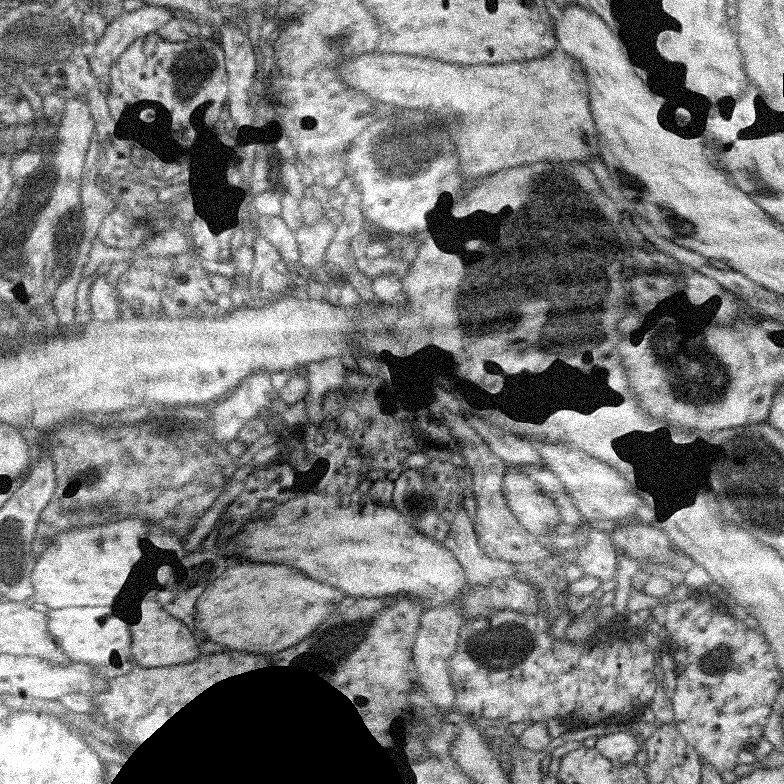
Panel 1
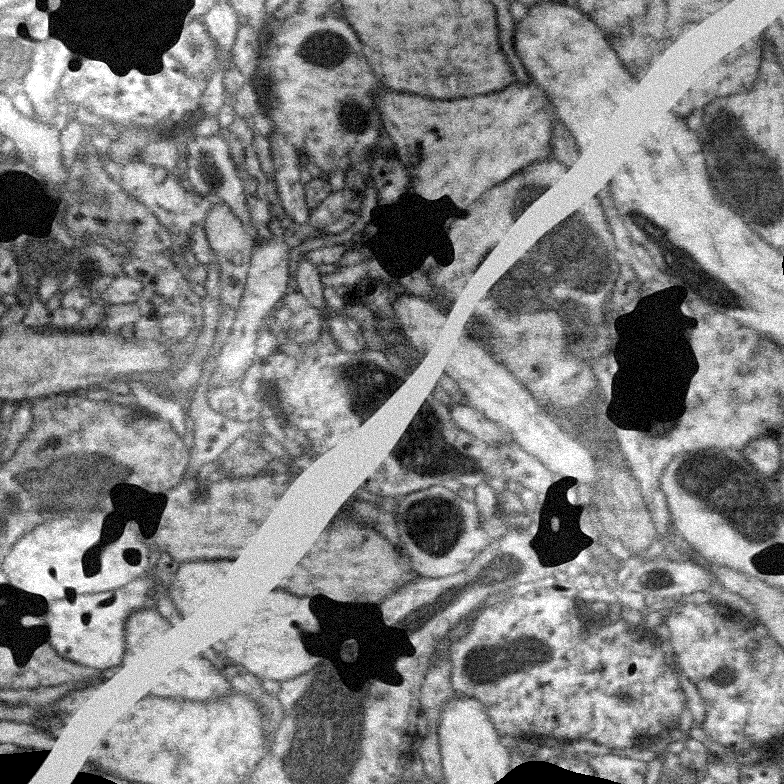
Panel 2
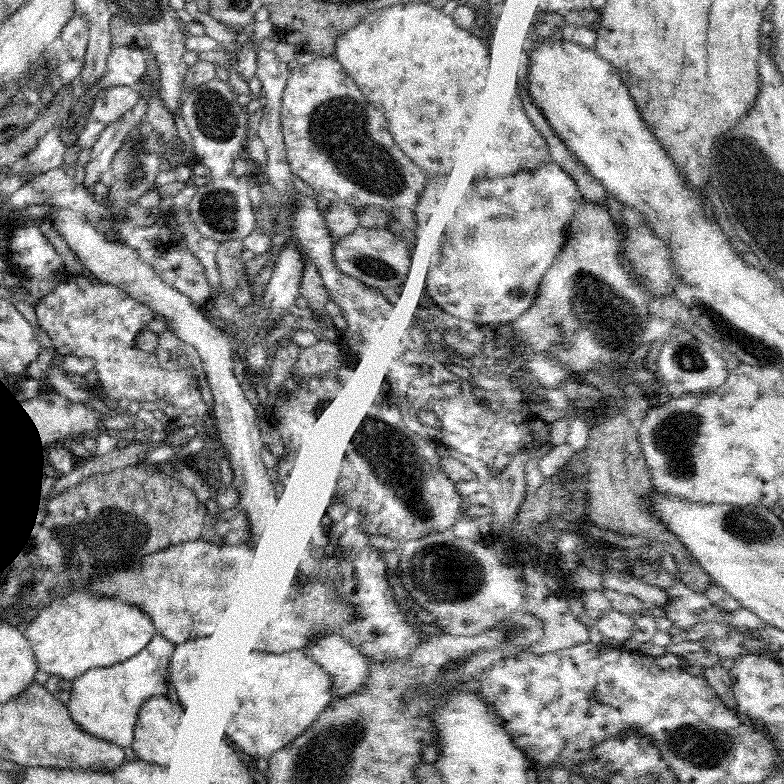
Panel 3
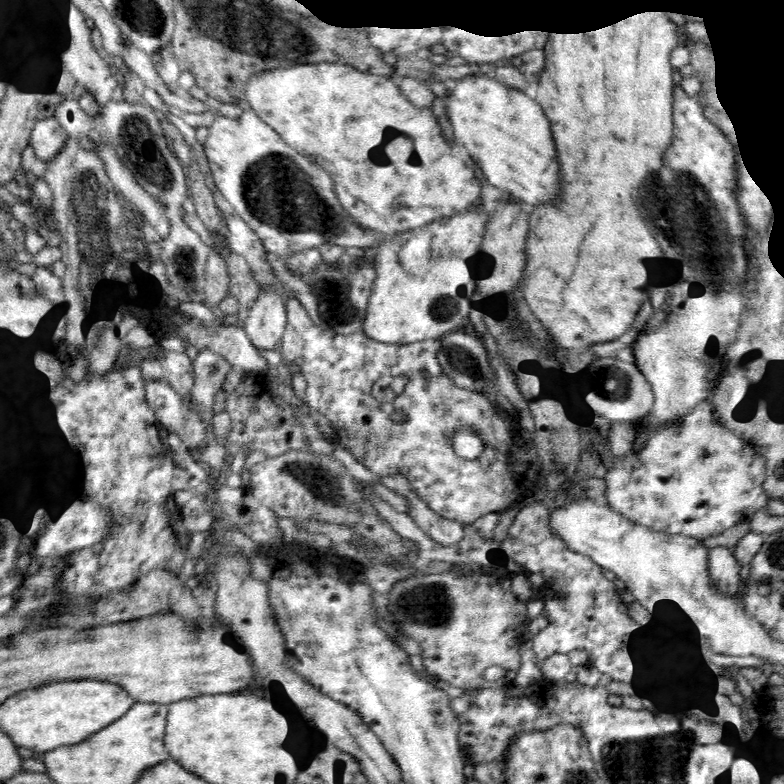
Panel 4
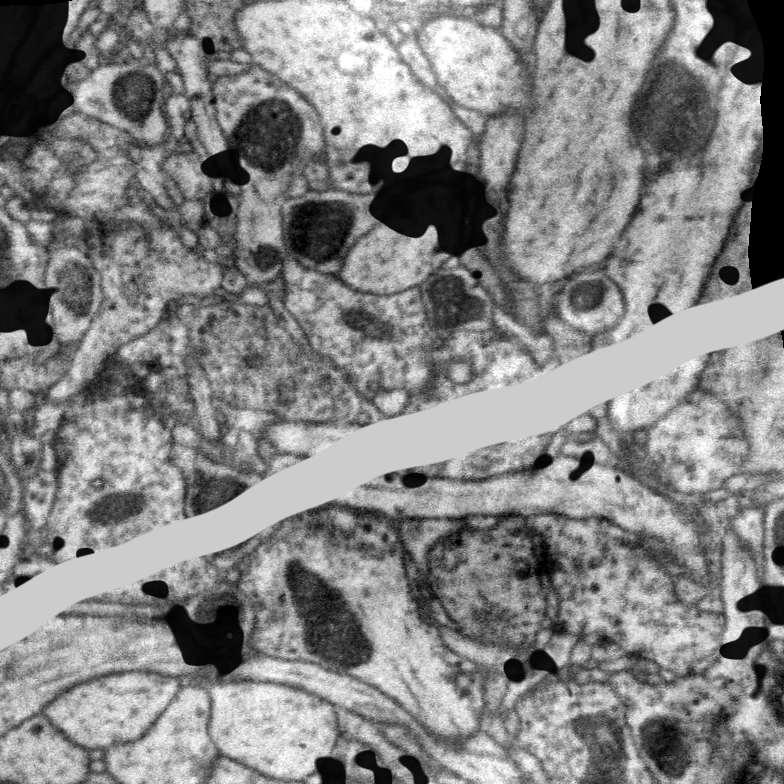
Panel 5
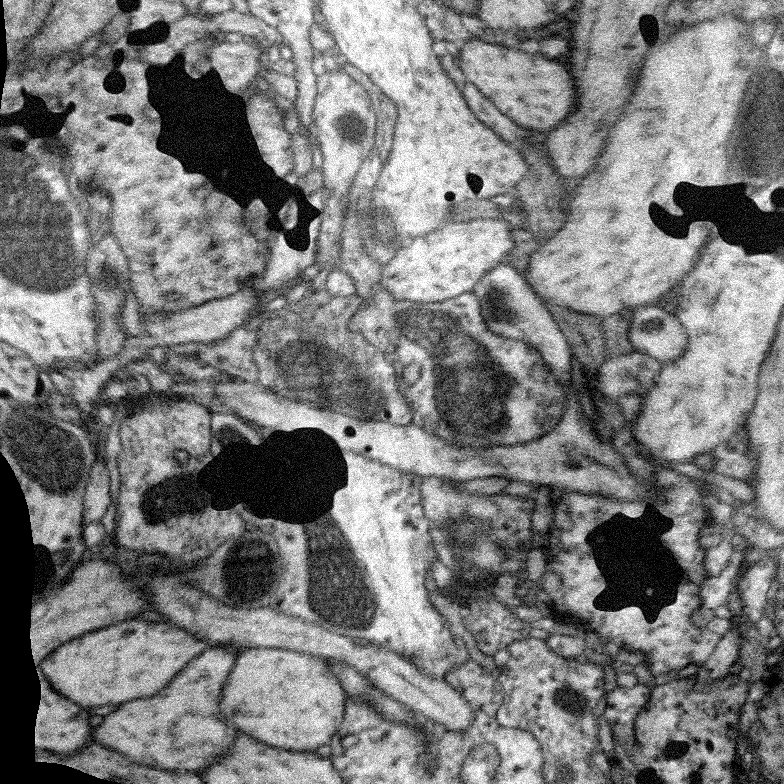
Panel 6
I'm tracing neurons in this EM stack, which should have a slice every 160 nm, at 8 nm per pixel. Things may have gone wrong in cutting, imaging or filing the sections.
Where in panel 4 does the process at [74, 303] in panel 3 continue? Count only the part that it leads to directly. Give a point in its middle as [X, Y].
[122, 463]

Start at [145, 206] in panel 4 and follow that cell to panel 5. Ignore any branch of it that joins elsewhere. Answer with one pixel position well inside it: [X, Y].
[150, 173]

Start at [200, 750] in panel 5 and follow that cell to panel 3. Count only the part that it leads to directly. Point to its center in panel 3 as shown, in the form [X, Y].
[109, 703]

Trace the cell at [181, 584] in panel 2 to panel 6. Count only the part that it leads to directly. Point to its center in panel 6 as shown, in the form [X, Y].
[297, 702]

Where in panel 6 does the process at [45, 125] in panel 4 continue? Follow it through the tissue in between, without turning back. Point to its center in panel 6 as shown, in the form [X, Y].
[158, 7]

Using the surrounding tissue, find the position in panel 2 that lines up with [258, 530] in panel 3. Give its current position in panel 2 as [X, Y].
[248, 467]

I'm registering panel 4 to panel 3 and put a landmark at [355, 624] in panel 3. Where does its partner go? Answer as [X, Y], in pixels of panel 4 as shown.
[330, 660]

